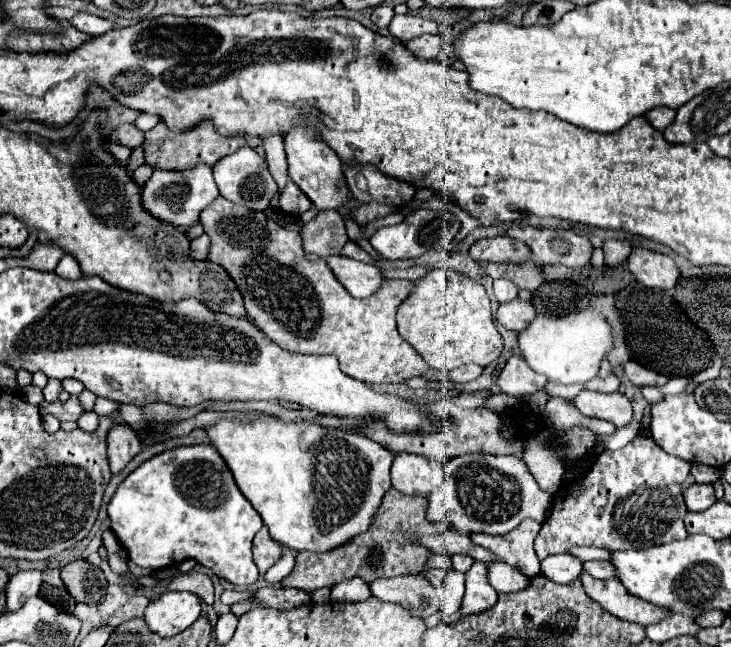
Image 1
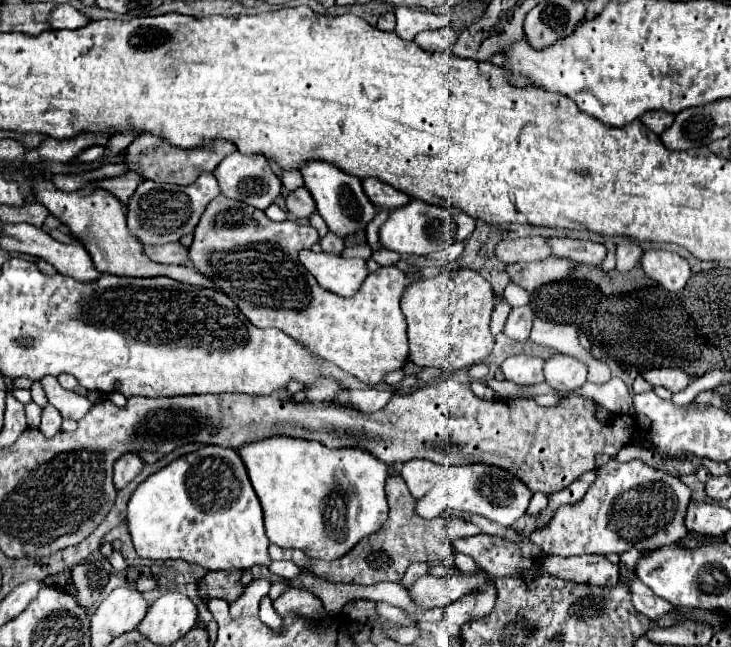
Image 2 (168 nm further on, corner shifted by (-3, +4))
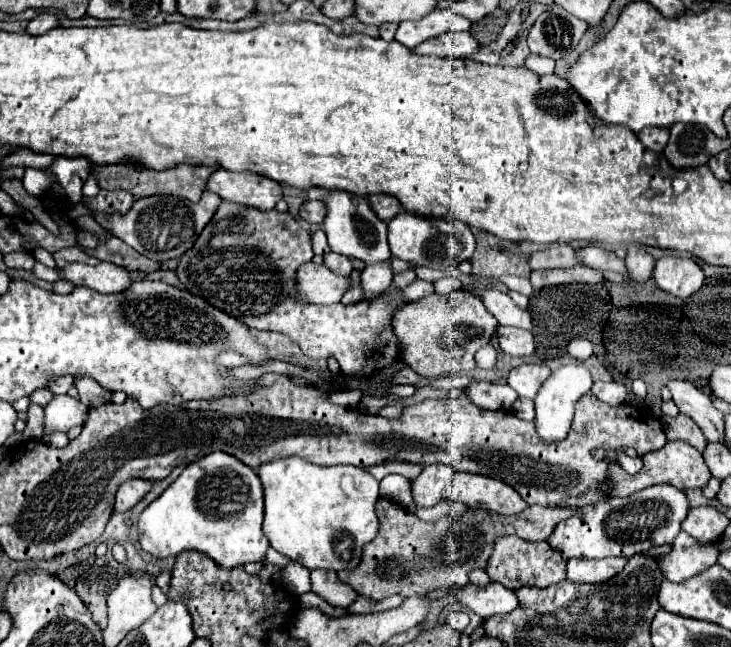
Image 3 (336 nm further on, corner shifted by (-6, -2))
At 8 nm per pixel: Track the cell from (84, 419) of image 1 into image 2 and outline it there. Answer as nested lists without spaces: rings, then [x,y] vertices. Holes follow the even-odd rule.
[[[45,376],[41,380],[43,388],[45,388],[45,394],[49,398],[49,402],[61,412],[63,418],[73,418],[73,420],[81,420],[89,408],[93,406],[85,396],[77,396],[65,388],[59,386],[57,378],[55,376]]]

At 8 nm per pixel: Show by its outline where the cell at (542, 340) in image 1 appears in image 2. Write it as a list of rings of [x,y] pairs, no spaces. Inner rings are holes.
[[[553,354],[545,360],[545,382],[561,392],[575,390],[587,380],[587,364],[569,354]]]

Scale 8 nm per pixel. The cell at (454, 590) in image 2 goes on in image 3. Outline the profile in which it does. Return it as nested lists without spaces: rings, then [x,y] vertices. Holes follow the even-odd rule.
[[[490,582],[490,586],[462,586],[462,590],[452,590],[452,594],[456,594],[458,602],[466,608],[470,608],[472,612],[476,612],[482,618],[488,616],[496,616],[496,614],[506,614],[514,608],[518,608],[518,598],[516,592],[498,584],[498,582]]]

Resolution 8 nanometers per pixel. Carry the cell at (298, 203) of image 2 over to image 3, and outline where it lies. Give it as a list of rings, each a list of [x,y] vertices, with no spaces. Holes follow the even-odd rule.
[[[308,200],[300,208],[300,216],[310,224],[322,224],[322,220],[326,218],[326,204],[318,200]]]

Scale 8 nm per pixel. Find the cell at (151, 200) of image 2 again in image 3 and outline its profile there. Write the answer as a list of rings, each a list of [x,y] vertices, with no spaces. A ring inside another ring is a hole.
[[[204,190],[202,200],[196,204],[184,198],[176,198],[176,196],[148,196],[148,198],[136,200],[124,216],[122,214],[96,214],[94,218],[104,230],[124,240],[138,254],[148,256],[158,262],[166,262],[170,258],[180,258],[186,250],[192,248],[198,234],[204,230],[208,220],[218,210],[220,202],[222,198],[208,190]]]

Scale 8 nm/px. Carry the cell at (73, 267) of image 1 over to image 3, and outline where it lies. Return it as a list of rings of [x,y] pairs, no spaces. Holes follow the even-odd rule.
[[[74,262],[62,270],[62,276],[64,280],[70,280],[74,286],[88,286],[102,294],[124,292],[132,284],[132,274],[126,268],[116,266],[112,262],[100,262],[98,266]]]

